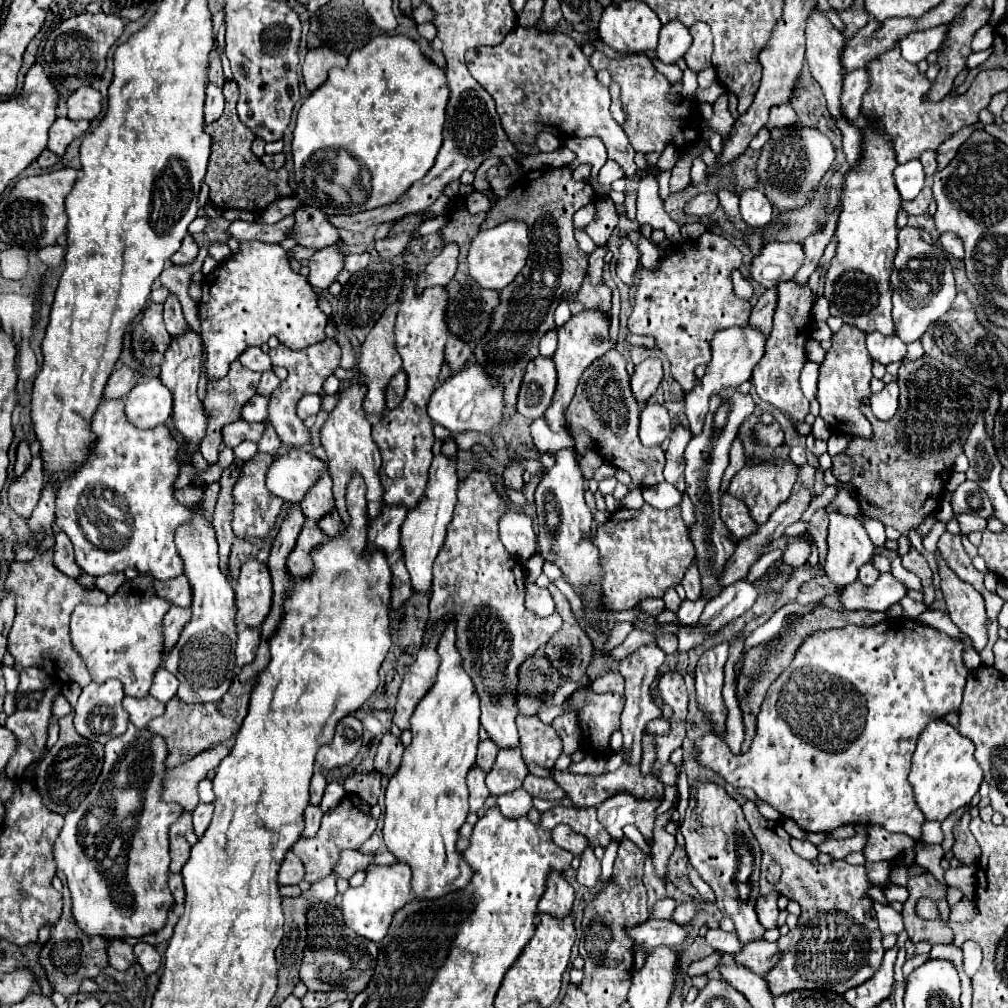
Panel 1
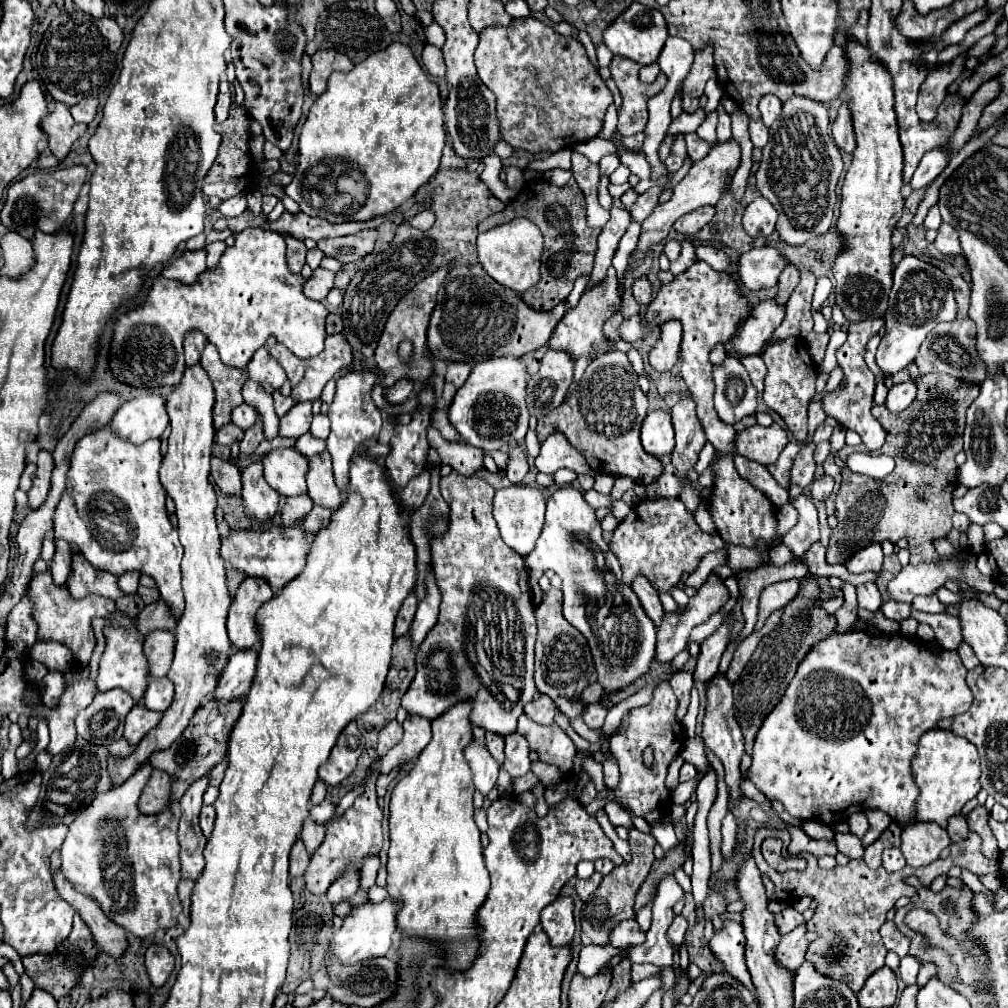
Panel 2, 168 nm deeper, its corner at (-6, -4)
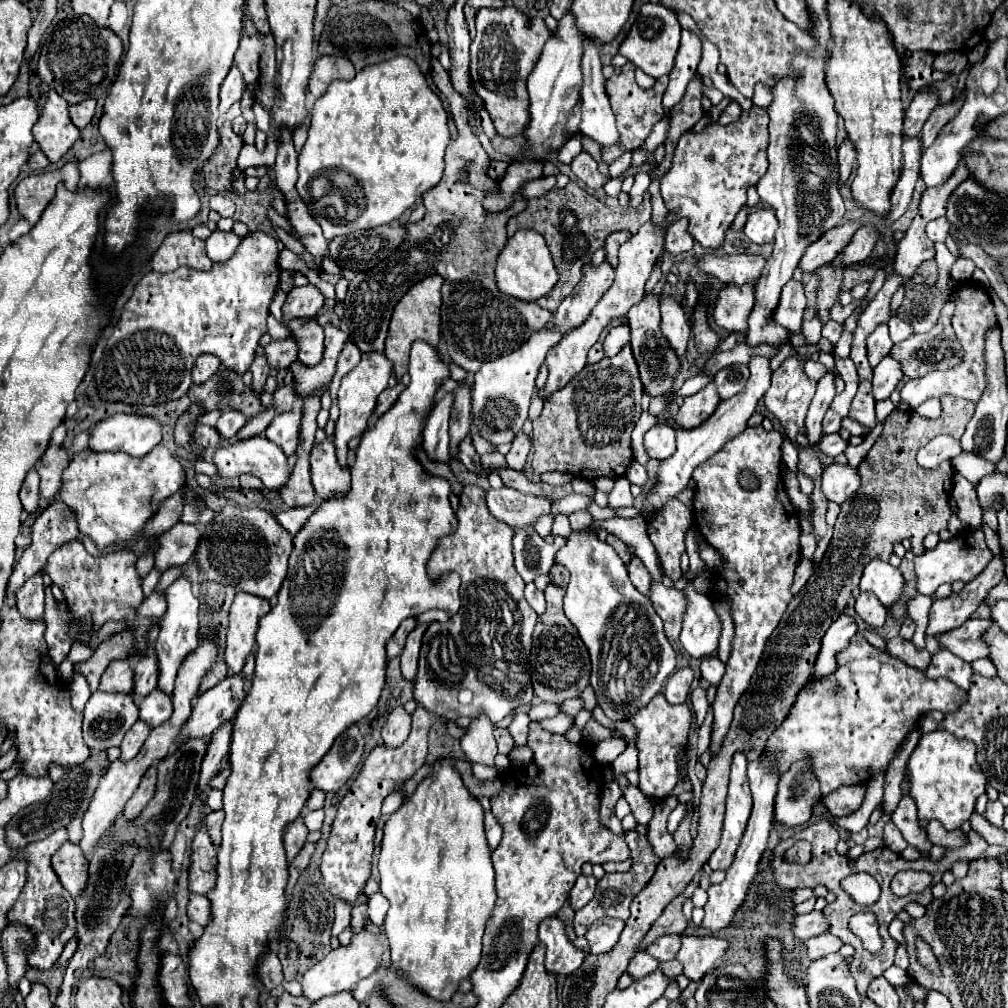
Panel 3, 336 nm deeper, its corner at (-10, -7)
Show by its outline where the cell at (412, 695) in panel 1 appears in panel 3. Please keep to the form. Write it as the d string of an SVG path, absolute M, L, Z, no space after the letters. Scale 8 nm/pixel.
M473 484L463 486L459 494L459 508L455 514L459 526L455 532L439 540L439 548L433 550L427 562L427 572L433 580L449 572L459 574L461 608L447 622L433 622L427 628L423 636L413 698L429 712L445 720L455 720L459 716L477 718L485 714L493 724L497 724L499 720L511 716L519 706L531 704L533 700L529 656L533 648L533 628L537 624L537 614L525 600L525 582L513 564L513 532L511 528L507 528L507 524L491 516L485 504L485 490Z

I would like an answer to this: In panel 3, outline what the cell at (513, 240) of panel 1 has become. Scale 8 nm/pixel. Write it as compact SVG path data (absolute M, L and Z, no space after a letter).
M517 230L511 238L507 238L503 250L497 256L495 278L503 294L515 296L523 302L535 302L555 286L559 276L553 266L545 238L535 230Z

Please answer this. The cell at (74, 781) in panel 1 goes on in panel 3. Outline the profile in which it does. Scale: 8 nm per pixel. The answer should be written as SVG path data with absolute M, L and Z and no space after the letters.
M95 752L77 768L67 768L61 782L57 782L53 786L51 794L45 800L41 800L39 804L33 804L29 808L23 808L15 818L11 818L11 822L7 824L7 840L11 840L13 848L23 848L29 842L43 840L51 832L55 832L59 828L67 828L67 824L73 818L81 818L89 808L89 802L91 802L95 788L97 788L101 776L105 772L107 762L109 762L107 752Z

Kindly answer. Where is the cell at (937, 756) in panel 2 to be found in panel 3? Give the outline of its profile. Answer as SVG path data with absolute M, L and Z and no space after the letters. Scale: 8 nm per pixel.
M935 730L921 734L909 764L911 776L911 798L917 804L917 814L921 820L939 820L945 830L957 830L975 810L977 798L985 792L987 778L975 760L975 744L969 740L959 740L947 730Z

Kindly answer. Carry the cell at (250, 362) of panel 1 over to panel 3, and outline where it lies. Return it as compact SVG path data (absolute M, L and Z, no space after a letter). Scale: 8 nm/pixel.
M293 338L285 340L285 342L271 342L271 344L265 346L261 352L263 352L263 356L267 358L271 370L289 368L289 364L291 364L293 360L297 360L297 348L295 348Z

